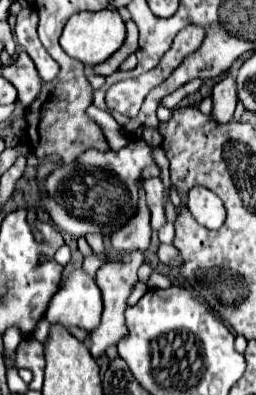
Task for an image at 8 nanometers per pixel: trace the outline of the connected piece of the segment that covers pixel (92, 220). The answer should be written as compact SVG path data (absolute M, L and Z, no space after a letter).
M131 141L127 147L107 153L89 149L77 161L55 169L53 175L47 177L43 183L47 197L41 199L41 203L55 225L69 235L81 237L91 231L103 231L103 235L109 237L135 213L141 169L151 163L151 147L141 141Z

